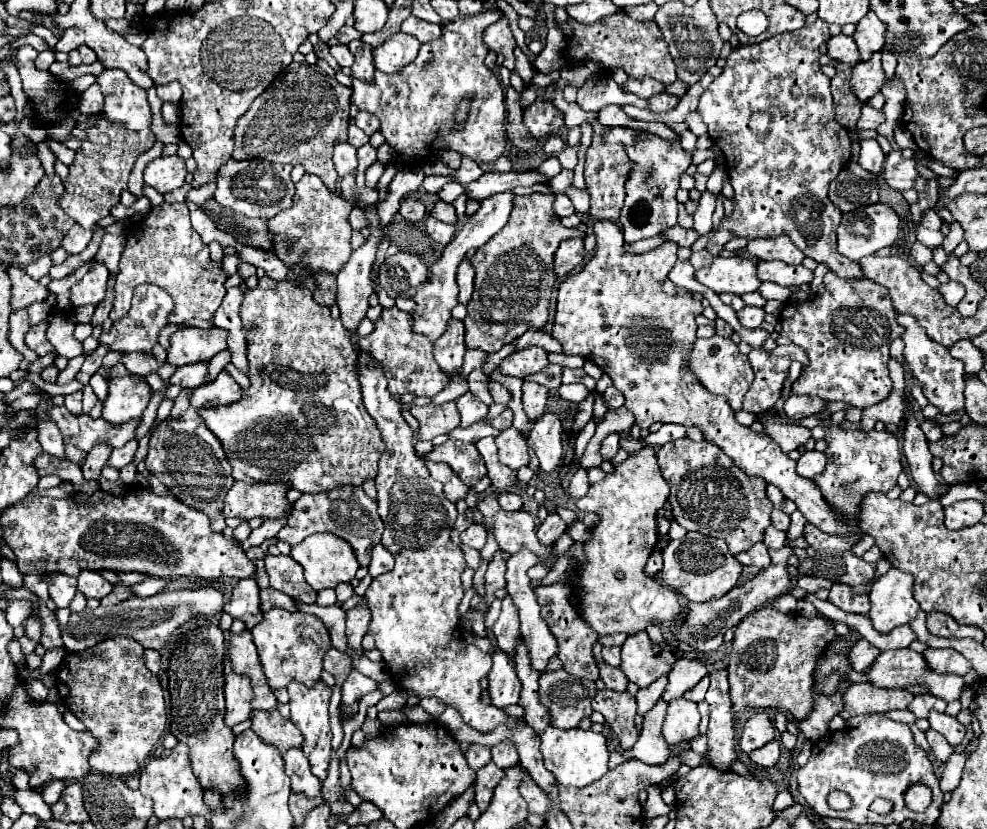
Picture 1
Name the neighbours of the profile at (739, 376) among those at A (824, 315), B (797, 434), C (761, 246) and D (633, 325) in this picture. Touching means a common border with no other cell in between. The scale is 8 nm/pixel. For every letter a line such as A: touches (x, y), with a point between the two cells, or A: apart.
A: apart
B: apart
C: apart
D: touches (701, 382)

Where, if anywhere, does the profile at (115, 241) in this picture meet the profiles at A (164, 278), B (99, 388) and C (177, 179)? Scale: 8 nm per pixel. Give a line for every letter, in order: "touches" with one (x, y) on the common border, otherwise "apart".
A: touches (122, 252)
B: apart
C: apart

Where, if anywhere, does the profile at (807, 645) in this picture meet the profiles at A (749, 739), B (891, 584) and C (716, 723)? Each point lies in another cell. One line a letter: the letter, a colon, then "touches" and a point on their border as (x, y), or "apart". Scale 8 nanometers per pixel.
A: touches (758, 709)
B: apart
C: touches (729, 693)

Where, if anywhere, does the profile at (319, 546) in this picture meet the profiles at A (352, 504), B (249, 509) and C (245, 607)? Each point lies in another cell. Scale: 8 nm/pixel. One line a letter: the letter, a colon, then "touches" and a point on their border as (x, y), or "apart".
A: touches (337, 536)
B: apart
C: apart

